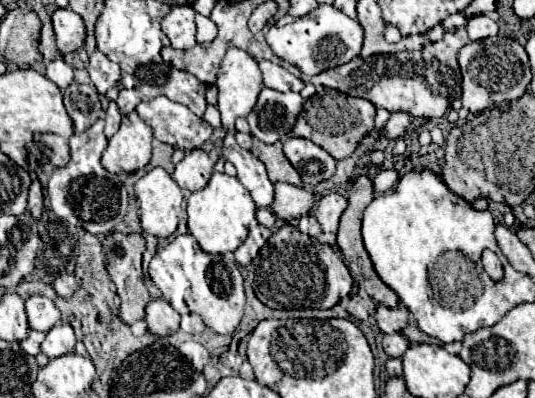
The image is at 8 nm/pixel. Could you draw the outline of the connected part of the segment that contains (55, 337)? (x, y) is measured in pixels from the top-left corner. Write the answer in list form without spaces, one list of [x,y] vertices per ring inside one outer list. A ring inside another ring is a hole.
[[[55,325],[45,341],[41,343],[41,351],[49,357],[49,359],[55,359],[55,357],[61,357],[61,355],[67,355],[75,349],[75,333],[73,333],[73,327],[71,325]]]

